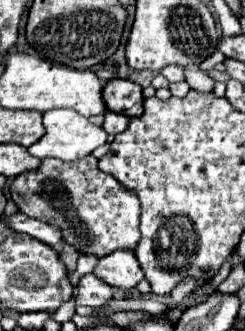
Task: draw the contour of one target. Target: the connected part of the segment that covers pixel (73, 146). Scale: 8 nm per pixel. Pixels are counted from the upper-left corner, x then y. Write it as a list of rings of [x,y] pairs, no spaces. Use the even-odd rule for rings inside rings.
[[[56,108],[50,112],[44,112],[44,128],[46,134],[28,148],[28,152],[36,158],[60,158],[60,160],[80,160],[88,154],[92,154],[92,150],[96,150],[98,146],[102,146],[106,142],[106,132],[102,126],[94,126],[88,118],[80,116],[74,110],[68,108]]]

